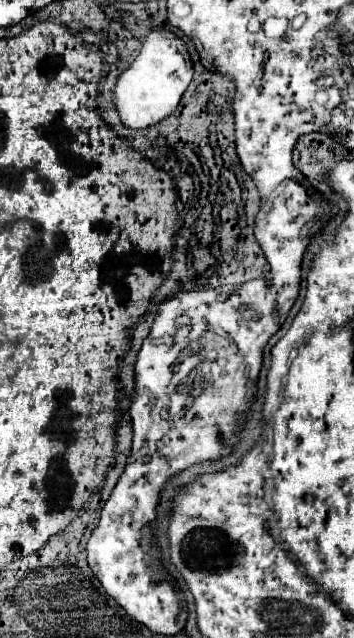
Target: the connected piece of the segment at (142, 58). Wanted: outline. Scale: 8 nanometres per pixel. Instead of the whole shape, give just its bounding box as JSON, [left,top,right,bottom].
[113,28,193,130]

